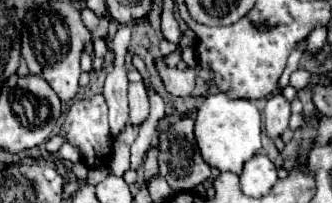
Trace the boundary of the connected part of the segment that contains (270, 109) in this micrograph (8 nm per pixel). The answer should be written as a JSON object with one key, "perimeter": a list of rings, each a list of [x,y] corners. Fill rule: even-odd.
{"perimeter":[[[273,93],[271,97],[267,97],[263,117],[265,117],[265,131],[269,139],[279,137],[287,129],[289,115],[291,115],[289,101],[281,93]]]}

